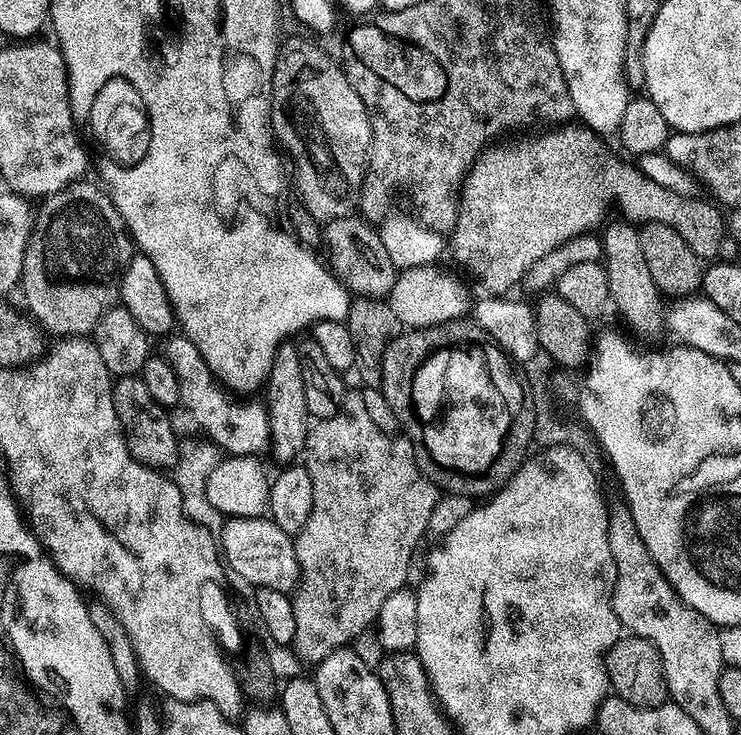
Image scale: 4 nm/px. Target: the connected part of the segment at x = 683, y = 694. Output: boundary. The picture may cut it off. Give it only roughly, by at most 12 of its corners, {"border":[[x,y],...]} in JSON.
{"border":[[623,510],[611,606],[664,663],[671,703],[708,716],[721,629],[674,594]]}

